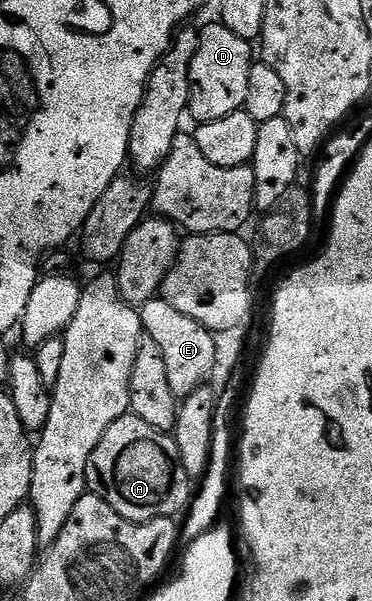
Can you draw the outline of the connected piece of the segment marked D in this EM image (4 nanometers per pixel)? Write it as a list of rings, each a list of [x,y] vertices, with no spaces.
[[[220,22],[202,27],[200,34],[199,50],[195,50],[195,58],[191,58],[188,115],[194,116],[197,124],[206,124],[244,109],[247,78],[255,63],[255,48],[250,41],[239,38],[239,34],[231,34],[231,30]]]

